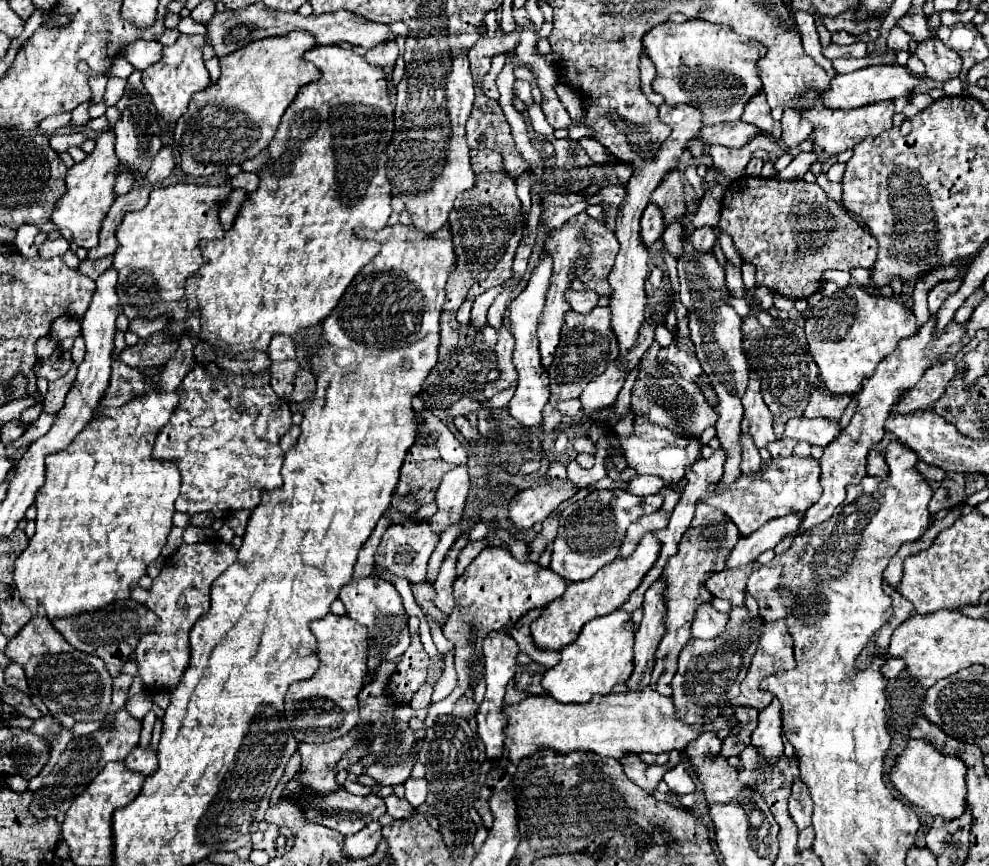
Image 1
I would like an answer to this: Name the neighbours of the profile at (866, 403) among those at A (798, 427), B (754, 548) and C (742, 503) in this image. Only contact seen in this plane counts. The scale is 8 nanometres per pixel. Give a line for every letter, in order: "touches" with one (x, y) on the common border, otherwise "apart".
A: touches (833, 439)
B: touches (800, 524)
C: touches (820, 485)

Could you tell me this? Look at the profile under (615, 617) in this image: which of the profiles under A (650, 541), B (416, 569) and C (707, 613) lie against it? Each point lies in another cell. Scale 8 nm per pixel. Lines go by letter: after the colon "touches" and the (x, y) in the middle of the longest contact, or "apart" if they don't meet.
A: touches (585, 624)
B: apart
C: apart

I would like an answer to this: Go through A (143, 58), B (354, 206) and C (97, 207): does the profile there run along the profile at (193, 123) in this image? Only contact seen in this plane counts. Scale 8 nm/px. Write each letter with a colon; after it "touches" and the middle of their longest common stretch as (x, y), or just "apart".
A: apart
B: touches (298, 90)
C: apart

